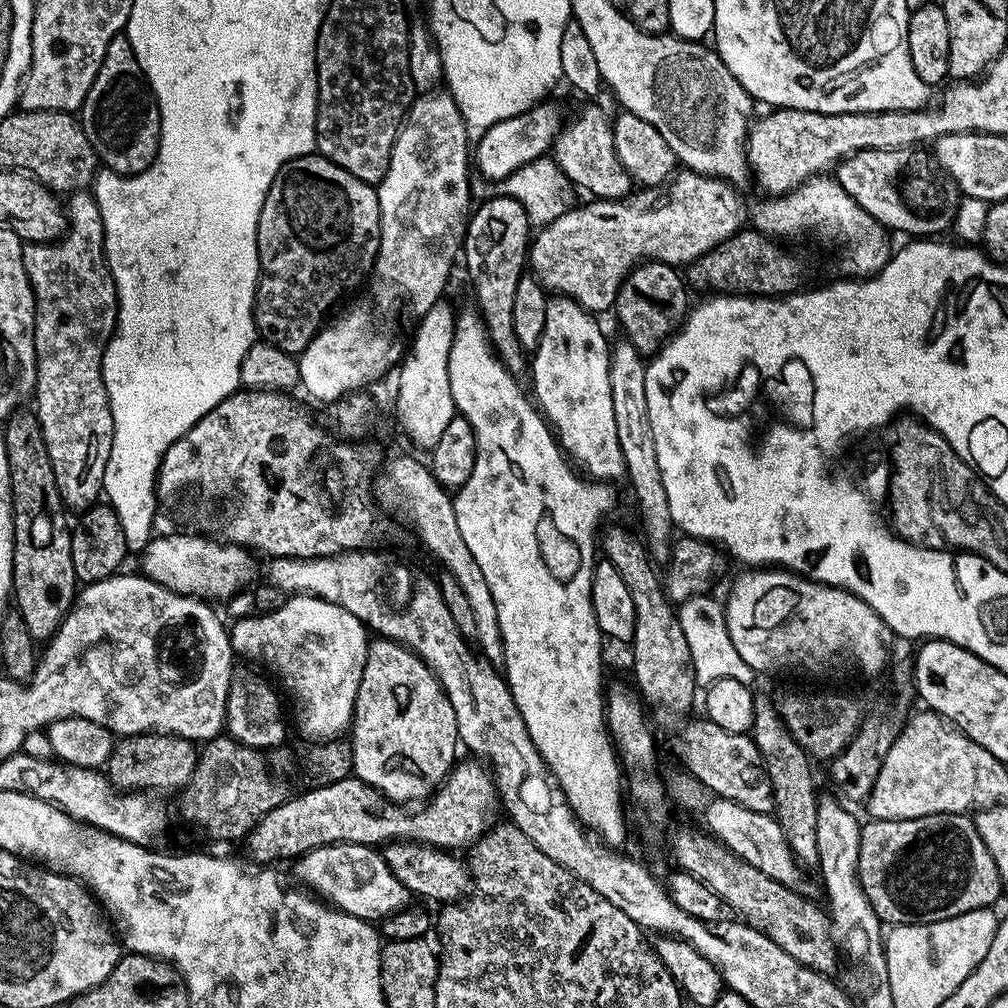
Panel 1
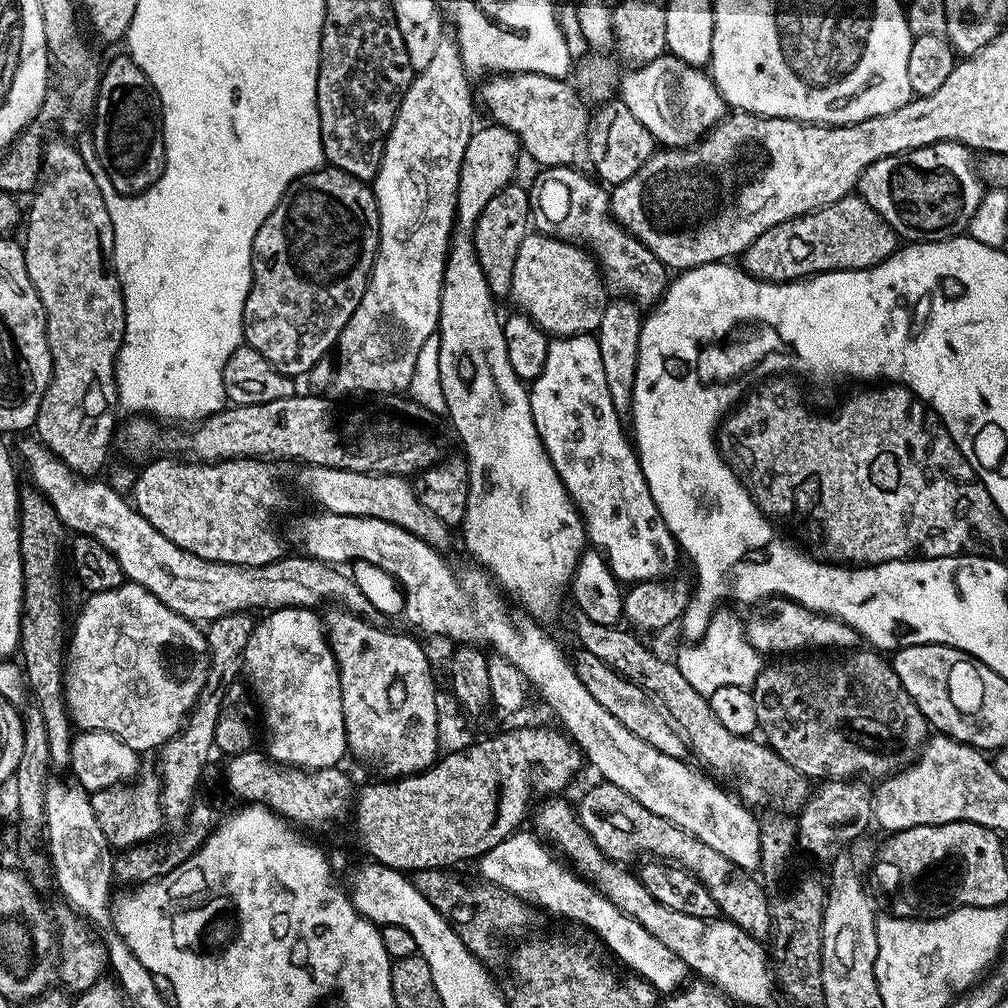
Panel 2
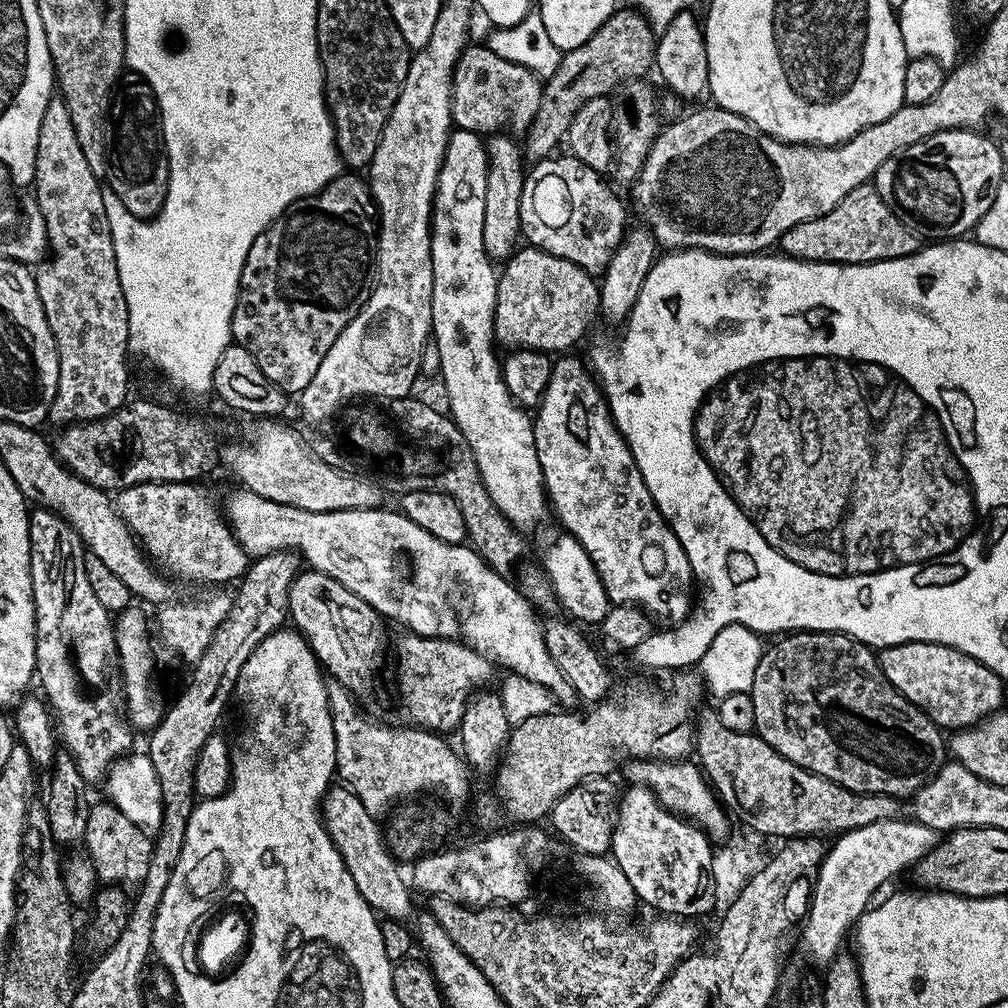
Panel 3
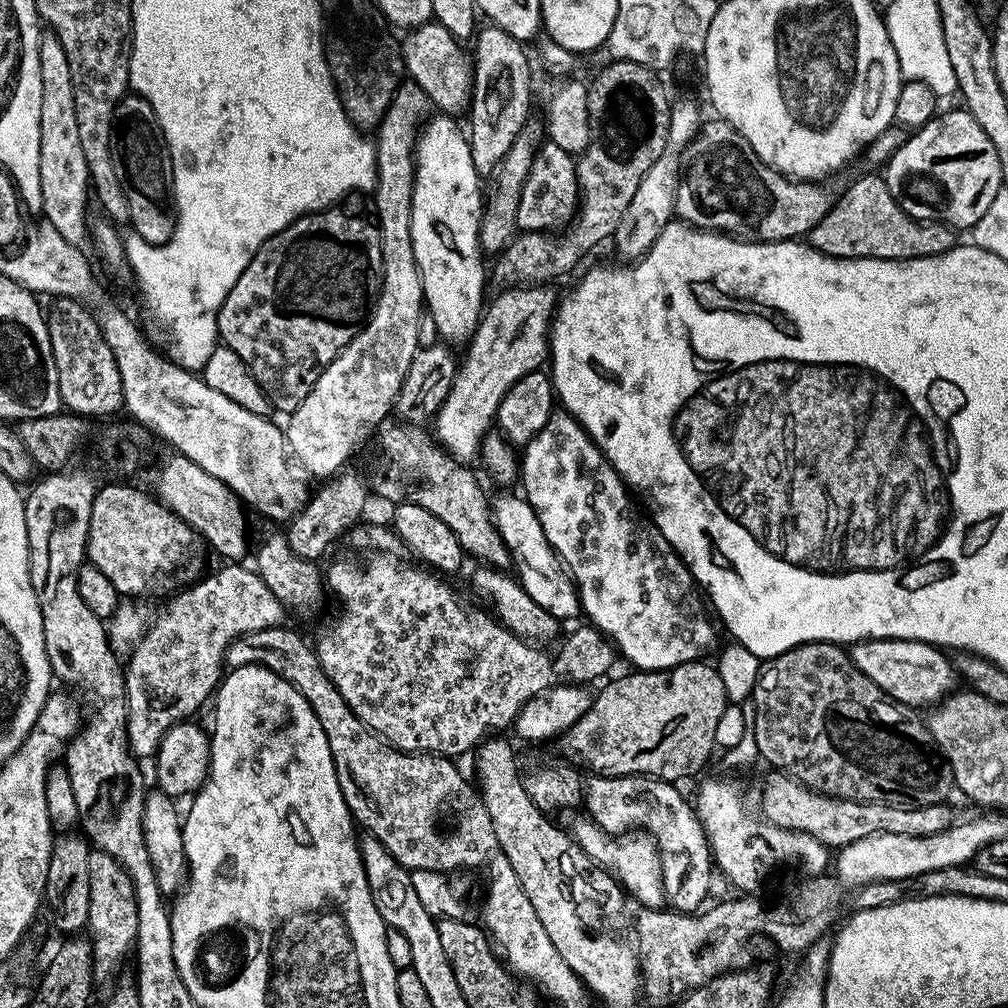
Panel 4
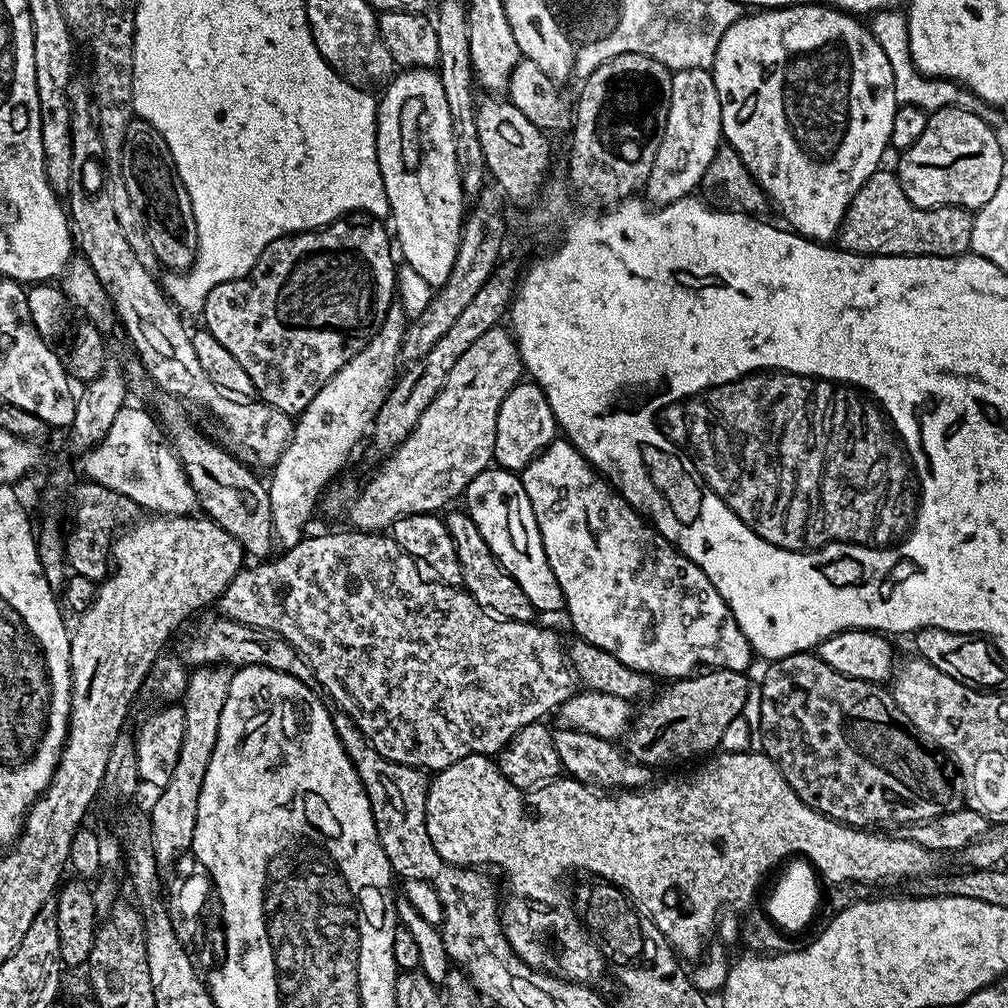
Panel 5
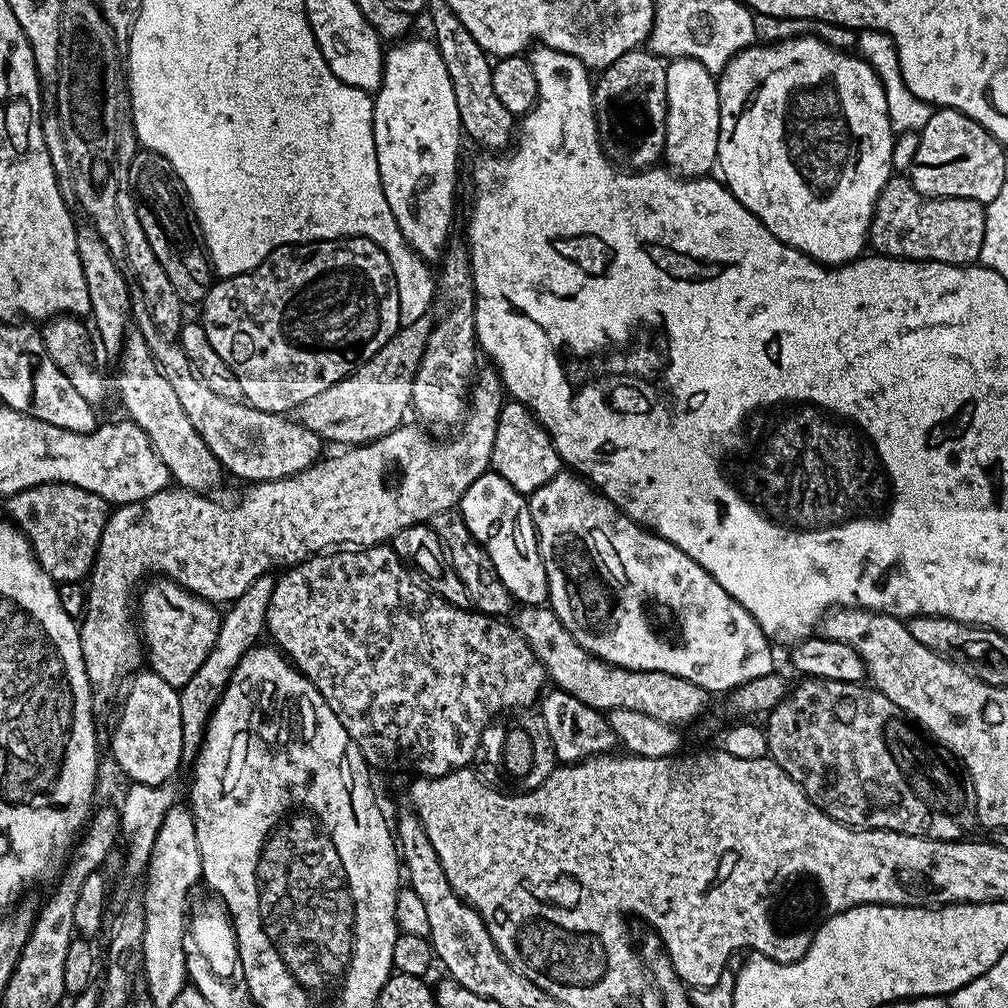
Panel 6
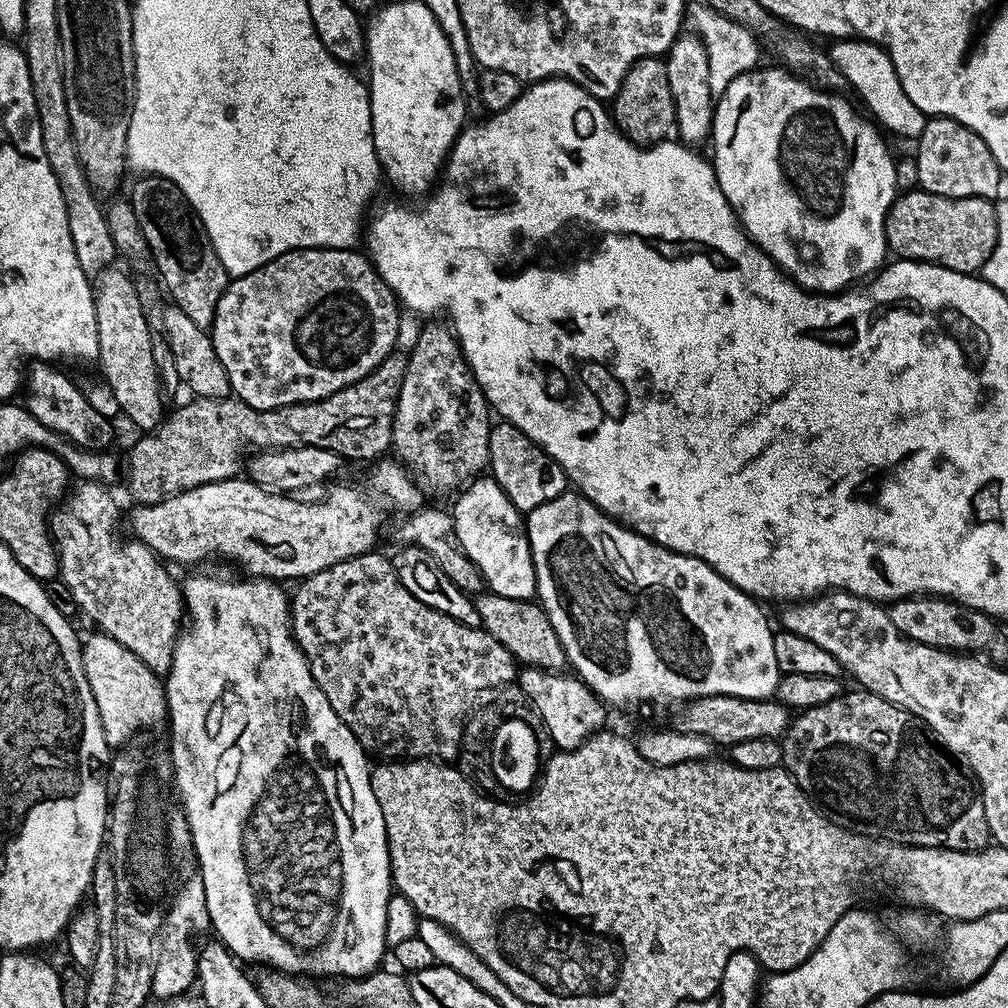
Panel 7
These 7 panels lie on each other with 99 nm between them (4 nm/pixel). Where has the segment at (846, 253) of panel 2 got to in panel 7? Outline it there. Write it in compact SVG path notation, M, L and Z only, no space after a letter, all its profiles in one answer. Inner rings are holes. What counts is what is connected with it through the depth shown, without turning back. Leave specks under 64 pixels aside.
M923 190L900 192L888 208L884 233L893 257L976 274L998 242L996 206L986 196L954 198Z

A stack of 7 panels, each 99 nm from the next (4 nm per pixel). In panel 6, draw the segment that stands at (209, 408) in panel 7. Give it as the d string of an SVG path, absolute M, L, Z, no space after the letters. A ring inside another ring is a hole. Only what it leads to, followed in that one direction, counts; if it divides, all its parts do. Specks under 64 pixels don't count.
M426 315L418 318L418 322L403 325L396 336L390 338L390 342L386 342L386 346L382 346L382 350L378 350L378 354L374 354L374 358L367 360L361 368L334 382L334 386L322 390L322 394L314 394L314 398L299 404L294 409L295 422L306 430L318 434L321 441L333 440L336 444L344 444L340 446L369 444L372 440L382 438L395 428L401 427L405 423L404 415L409 415L410 412L414 374L418 374L418 366L422 362L422 354L426 350L426 342L432 333L433 323L433 317Z

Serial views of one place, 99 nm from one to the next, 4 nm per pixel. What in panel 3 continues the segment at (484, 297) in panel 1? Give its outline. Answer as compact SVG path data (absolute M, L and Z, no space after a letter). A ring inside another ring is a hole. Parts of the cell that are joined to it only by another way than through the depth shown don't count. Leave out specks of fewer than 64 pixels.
M496 134L487 141L488 177L486 178L486 214L482 218L482 246L489 260L493 262L507 261L517 251L522 233L520 231L520 203L522 190L526 186L526 166L522 161L522 148L515 144L508 134Z

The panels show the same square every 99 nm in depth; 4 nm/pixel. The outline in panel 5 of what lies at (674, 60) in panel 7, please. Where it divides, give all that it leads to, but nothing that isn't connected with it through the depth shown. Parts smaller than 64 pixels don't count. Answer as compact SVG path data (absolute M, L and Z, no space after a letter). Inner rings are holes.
M707 68L673 71L670 82L670 102L666 114L666 130L662 130L662 146L658 146L654 166L650 166L650 178L644 184L643 195L656 206L693 195L697 191L695 188L701 187L706 170L710 162L714 162L716 152L721 146L722 106L718 102L718 86L714 86L711 71Z

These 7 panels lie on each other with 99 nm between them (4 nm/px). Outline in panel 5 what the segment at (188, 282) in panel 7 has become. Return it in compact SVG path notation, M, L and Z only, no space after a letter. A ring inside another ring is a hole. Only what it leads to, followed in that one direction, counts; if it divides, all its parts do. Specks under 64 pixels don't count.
M129 119L122 146L122 178L126 178L130 202L136 207L157 261L168 268L180 268L176 270L191 268L196 255L196 223L190 194L176 172L170 146L150 122Z

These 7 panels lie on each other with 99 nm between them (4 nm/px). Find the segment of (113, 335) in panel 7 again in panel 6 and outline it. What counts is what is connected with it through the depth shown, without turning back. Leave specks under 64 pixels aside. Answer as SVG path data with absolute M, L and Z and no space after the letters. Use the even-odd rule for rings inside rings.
M129 331L124 338L124 347L118 353L118 359L120 369L116 372L116 392L120 395L121 406L124 407L123 415L148 435L149 442L158 458L162 458L169 477L179 487L189 492L215 493L215 488L226 479L224 468L218 458L214 458L210 446L206 446L198 430L190 426L190 418L186 418L186 410L182 410L182 402L178 402L174 386L166 382L141 332Z

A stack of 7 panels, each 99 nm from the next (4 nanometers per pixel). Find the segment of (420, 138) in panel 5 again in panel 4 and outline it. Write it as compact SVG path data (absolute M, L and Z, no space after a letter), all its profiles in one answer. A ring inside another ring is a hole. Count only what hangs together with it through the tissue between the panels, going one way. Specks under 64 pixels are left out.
M436 114L436 117L433 118L432 121L429 122L428 125L423 125L422 131L419 133L416 146L414 149L414 179L412 181L412 218L409 220L408 225L410 226L410 238L412 239L412 253L414 254L414 258L416 259L416 265L418 266L418 270L420 271L420 284L424 288L424 302L427 308L427 311L432 311L432 316L436 320L440 320L440 328L445 332L448 336L464 336L464 338L471 337L472 333L476 331L477 323L482 315L482 304L480 308L480 295L484 292L484 280L486 284L486 268L484 272L484 268L480 265L480 256L482 257L481 246L480 246L480 214L482 211L482 177L477 174L476 167L474 166L474 158L472 157L472 147L468 145L468 137L462 131L460 133L460 128L455 124L453 117L448 114Z

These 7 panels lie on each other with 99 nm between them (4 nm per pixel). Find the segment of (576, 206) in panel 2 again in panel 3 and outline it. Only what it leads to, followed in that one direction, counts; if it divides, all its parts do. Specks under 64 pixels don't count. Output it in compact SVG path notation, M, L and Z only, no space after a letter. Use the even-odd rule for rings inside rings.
M565 154L561 160L556 159L549 158L531 165L531 180L522 190L520 203L520 231L523 239L530 242L531 247L574 262L589 274L603 273L613 252L626 239L624 208L619 198L604 185L605 177L601 173L571 154ZM548 200L557 200L560 204L548 204ZM552 215L556 215L556 221L546 225L536 236L536 220L544 224L548 216Z

